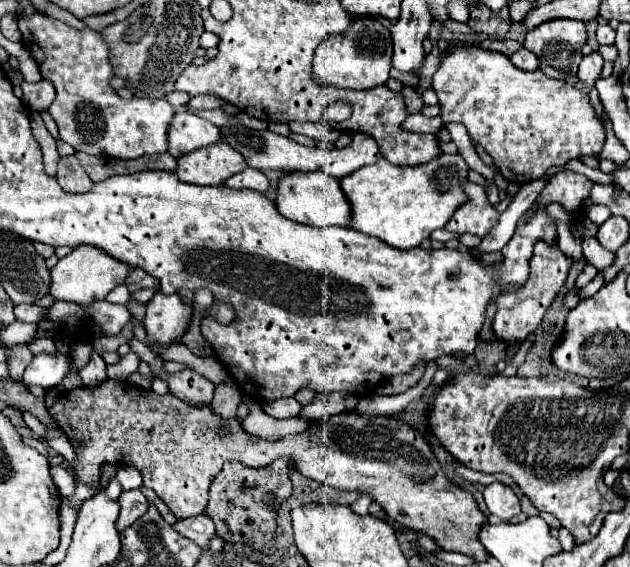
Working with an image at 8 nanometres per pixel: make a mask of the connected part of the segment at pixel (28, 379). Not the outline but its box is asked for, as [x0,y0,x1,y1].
[22,352,70,390]

